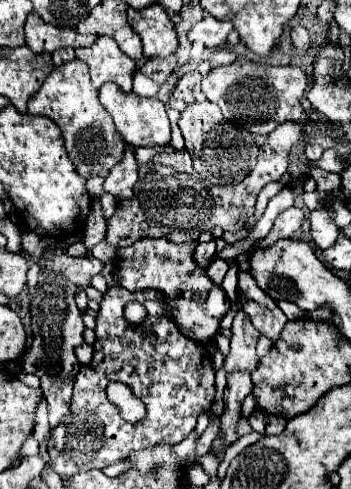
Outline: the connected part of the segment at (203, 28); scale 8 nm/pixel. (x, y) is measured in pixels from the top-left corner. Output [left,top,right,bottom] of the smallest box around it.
[188,16,232,48]

